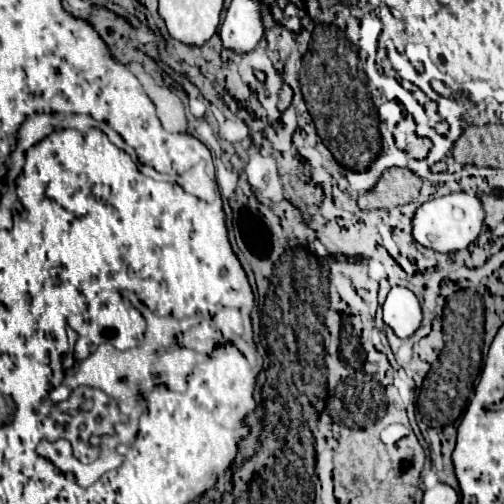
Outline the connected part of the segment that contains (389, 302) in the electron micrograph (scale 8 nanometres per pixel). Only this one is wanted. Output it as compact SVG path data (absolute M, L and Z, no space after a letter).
M394 286L384 302L384 322L396 336L412 336L422 324L422 306L416 294L408 288Z

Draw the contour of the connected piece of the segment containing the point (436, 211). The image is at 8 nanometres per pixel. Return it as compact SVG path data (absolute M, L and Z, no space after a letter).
M456 192L456 194L448 194L422 204L414 214L412 234L422 246L428 246L436 252L456 252L456 250L468 248L478 238L484 218L486 218L486 212L484 212L482 200L476 194Z

